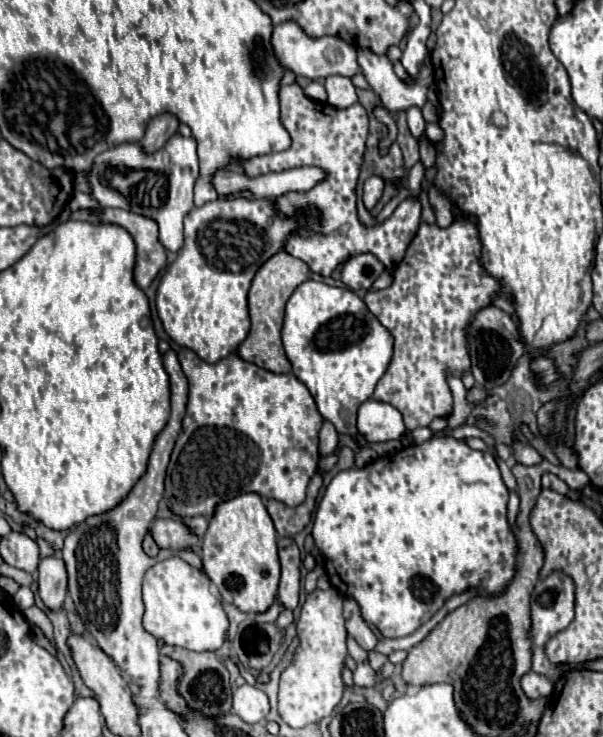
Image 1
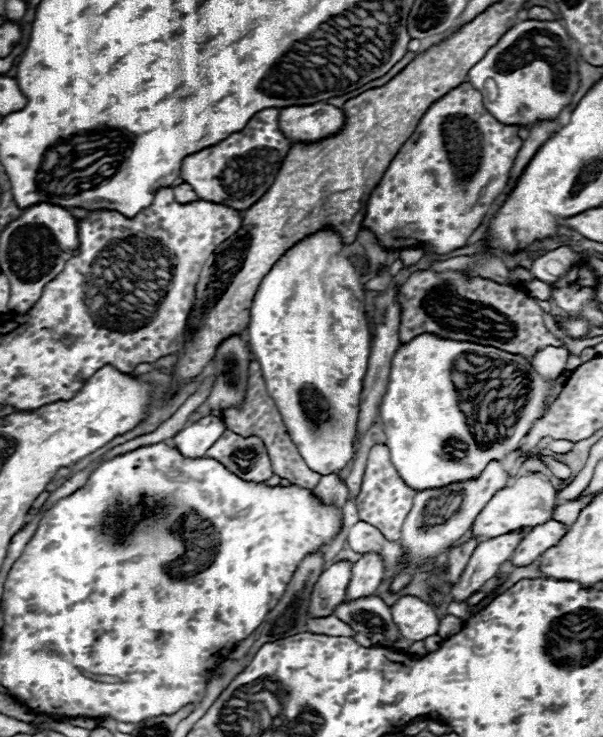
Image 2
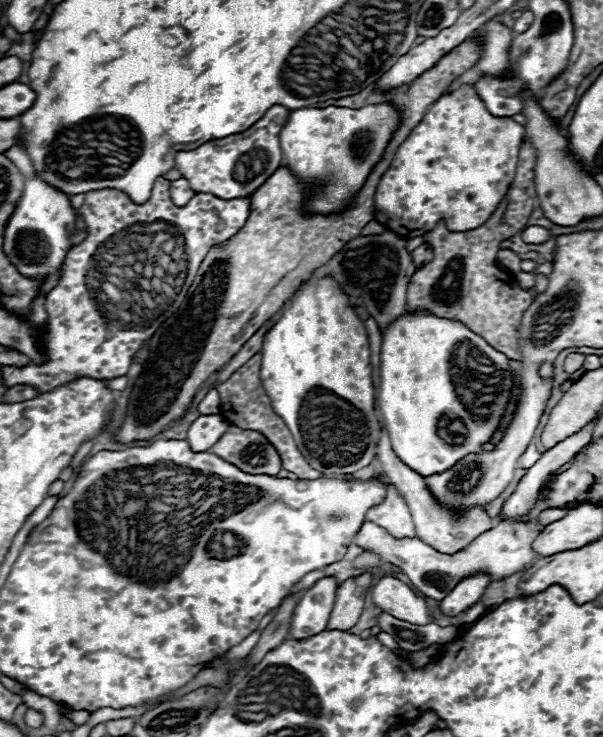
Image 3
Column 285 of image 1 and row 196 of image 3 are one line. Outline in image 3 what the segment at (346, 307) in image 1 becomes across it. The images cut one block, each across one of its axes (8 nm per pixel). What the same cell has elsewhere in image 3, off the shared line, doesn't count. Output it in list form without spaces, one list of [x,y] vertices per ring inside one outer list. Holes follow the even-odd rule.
[[[368,104],[360,110],[328,106],[328,108],[300,108],[296,112],[290,112],[288,120],[280,132],[280,144],[282,144],[282,152],[286,156],[286,164],[292,168],[292,172],[300,180],[326,184],[308,208],[312,208],[314,212],[322,212],[322,214],[338,212],[344,206],[344,202],[364,184],[366,176],[370,174],[374,164],[384,154],[384,148],[396,126],[398,126],[398,114],[392,106],[386,106],[386,104]]]

